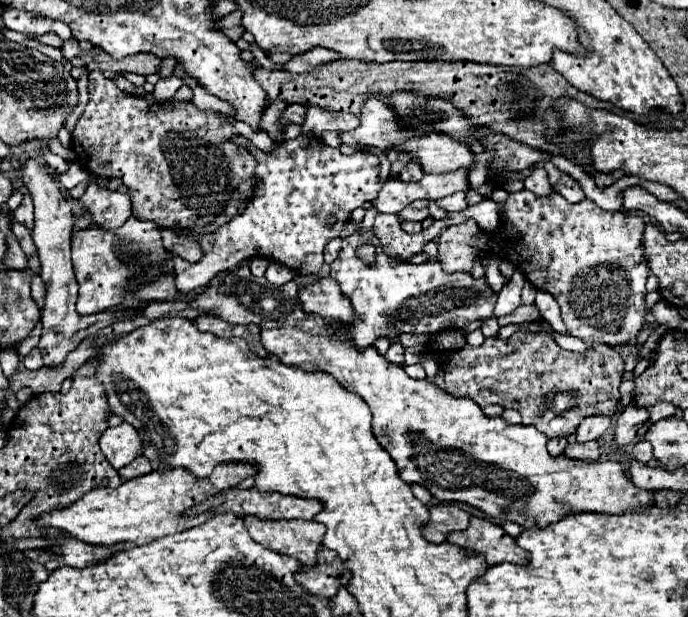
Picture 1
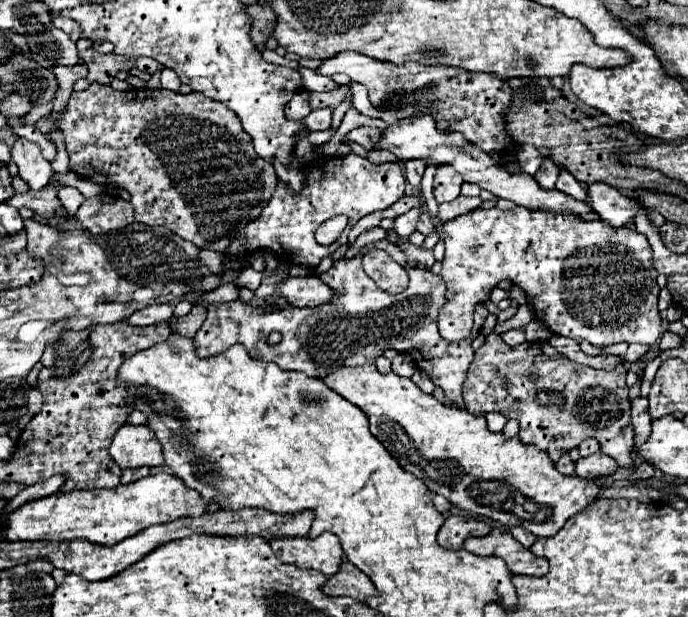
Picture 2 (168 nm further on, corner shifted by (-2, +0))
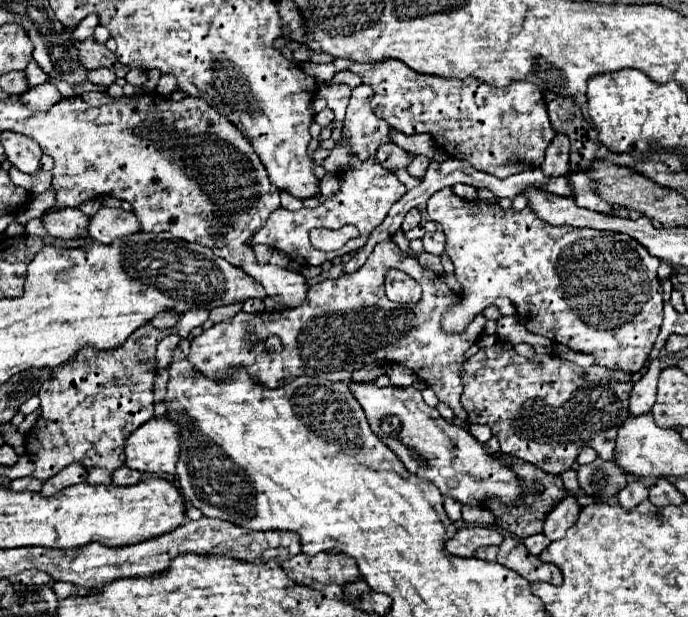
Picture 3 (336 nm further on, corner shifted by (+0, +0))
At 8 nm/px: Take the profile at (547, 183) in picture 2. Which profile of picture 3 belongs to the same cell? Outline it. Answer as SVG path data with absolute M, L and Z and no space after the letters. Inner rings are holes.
M559 133L547 147L541 171L545 177L559 177L569 171L569 141L563 133Z

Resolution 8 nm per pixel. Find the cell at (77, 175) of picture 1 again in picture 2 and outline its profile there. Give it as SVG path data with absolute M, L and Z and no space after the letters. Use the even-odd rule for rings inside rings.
M45 187L39 191L27 191L27 193L17 193L15 197L11 197L7 201L7 205L11 207L29 207L31 211L35 211L41 217L69 217L69 213L65 211L65 207L61 205L59 197L57 197L57 187Z

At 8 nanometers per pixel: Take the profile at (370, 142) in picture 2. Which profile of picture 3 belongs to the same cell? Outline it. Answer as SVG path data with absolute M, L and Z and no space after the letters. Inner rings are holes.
M383 143L379 145L377 153L375 153L375 159L389 171L395 171L399 167L407 167L407 163L411 163L413 155L403 151L399 145L395 143Z

